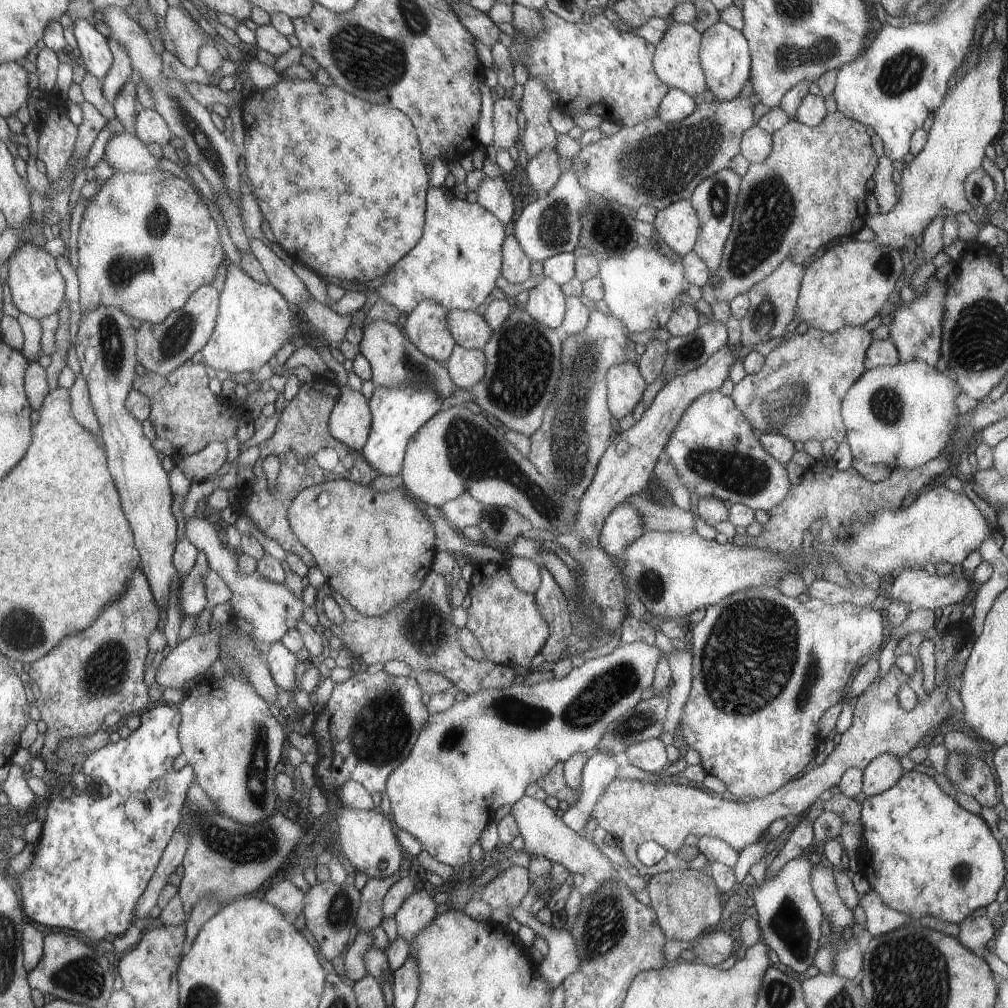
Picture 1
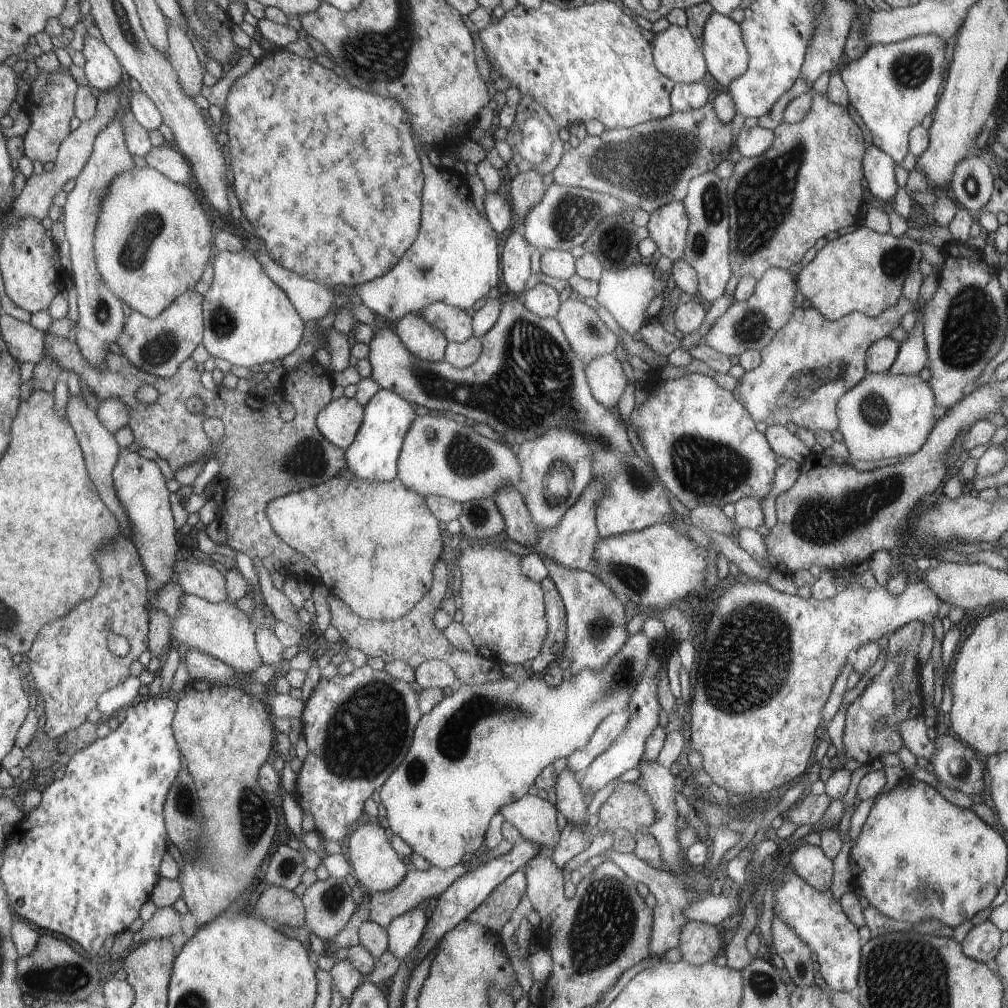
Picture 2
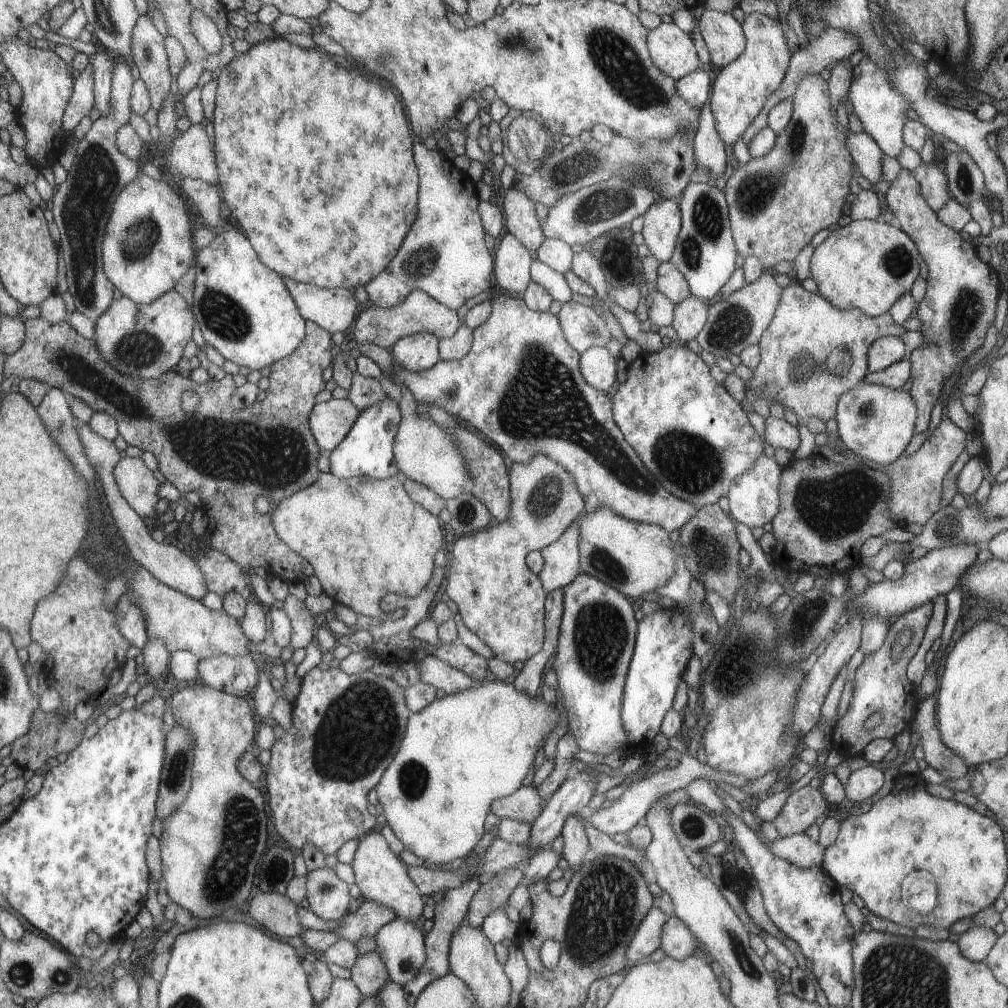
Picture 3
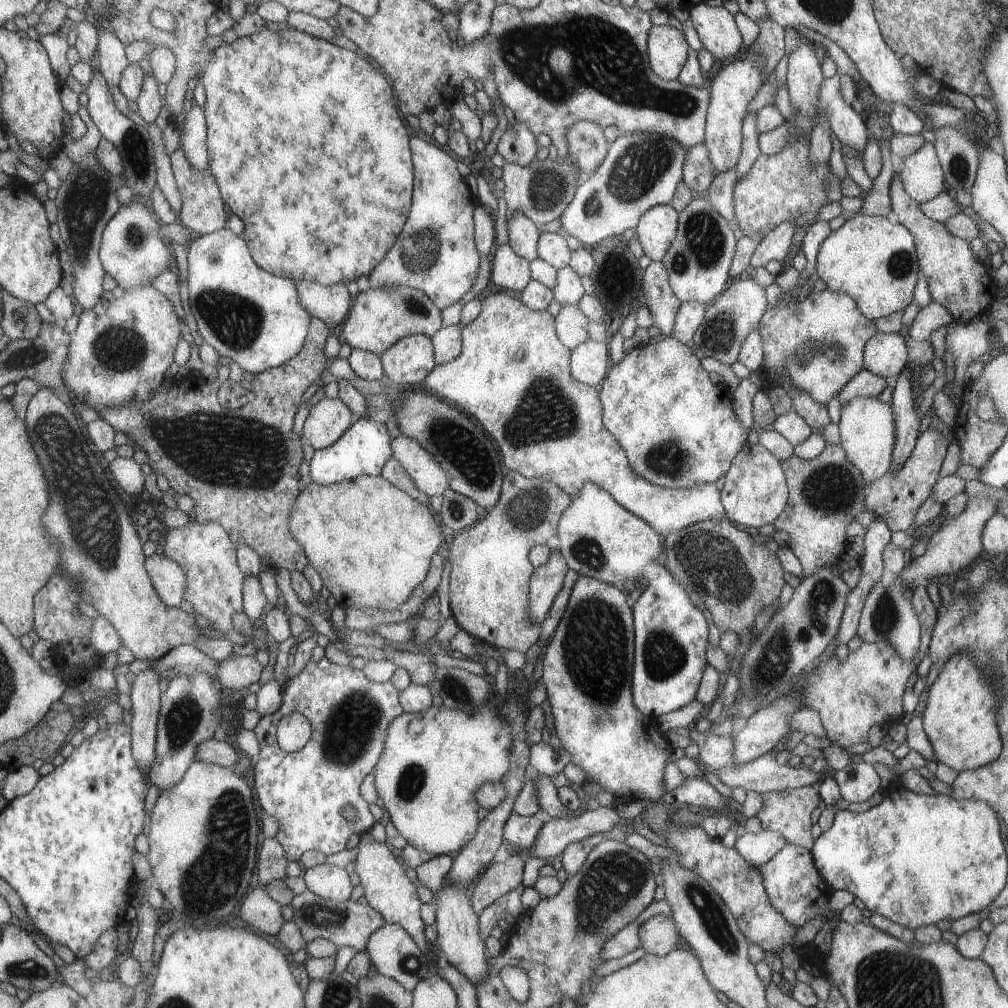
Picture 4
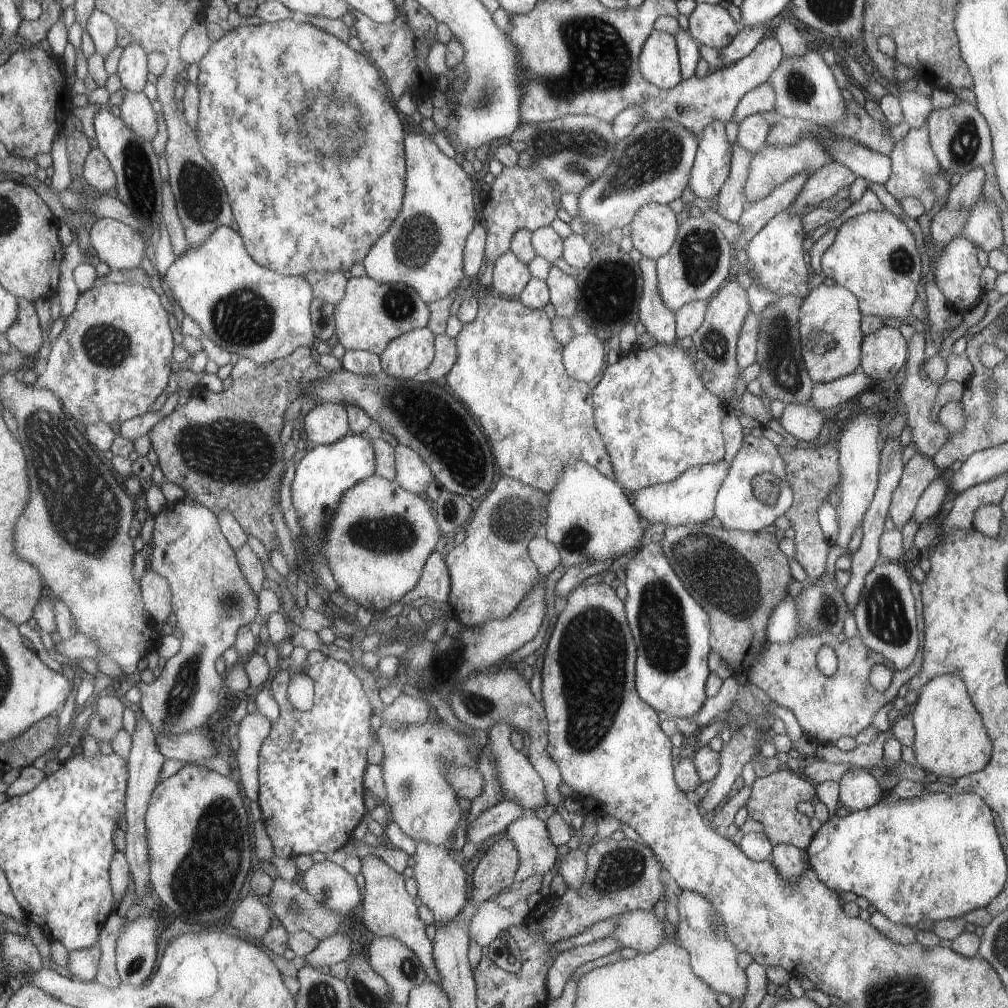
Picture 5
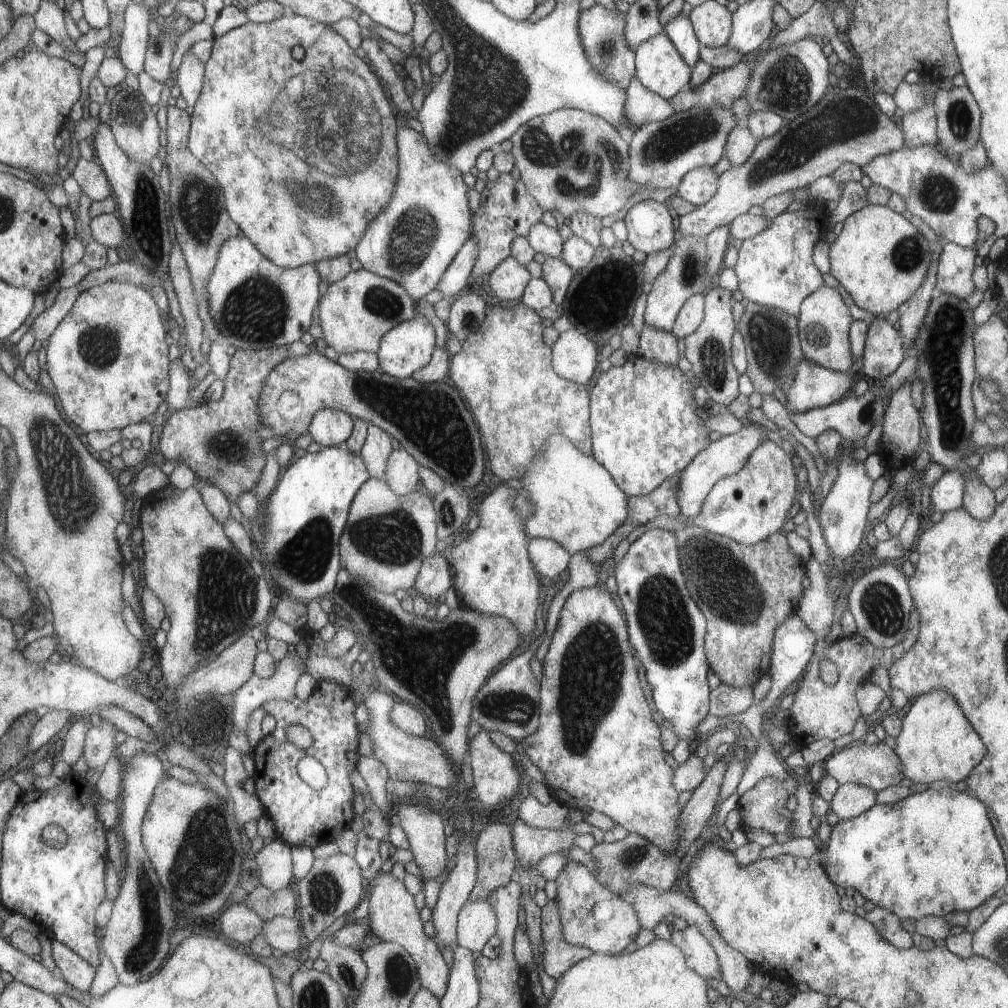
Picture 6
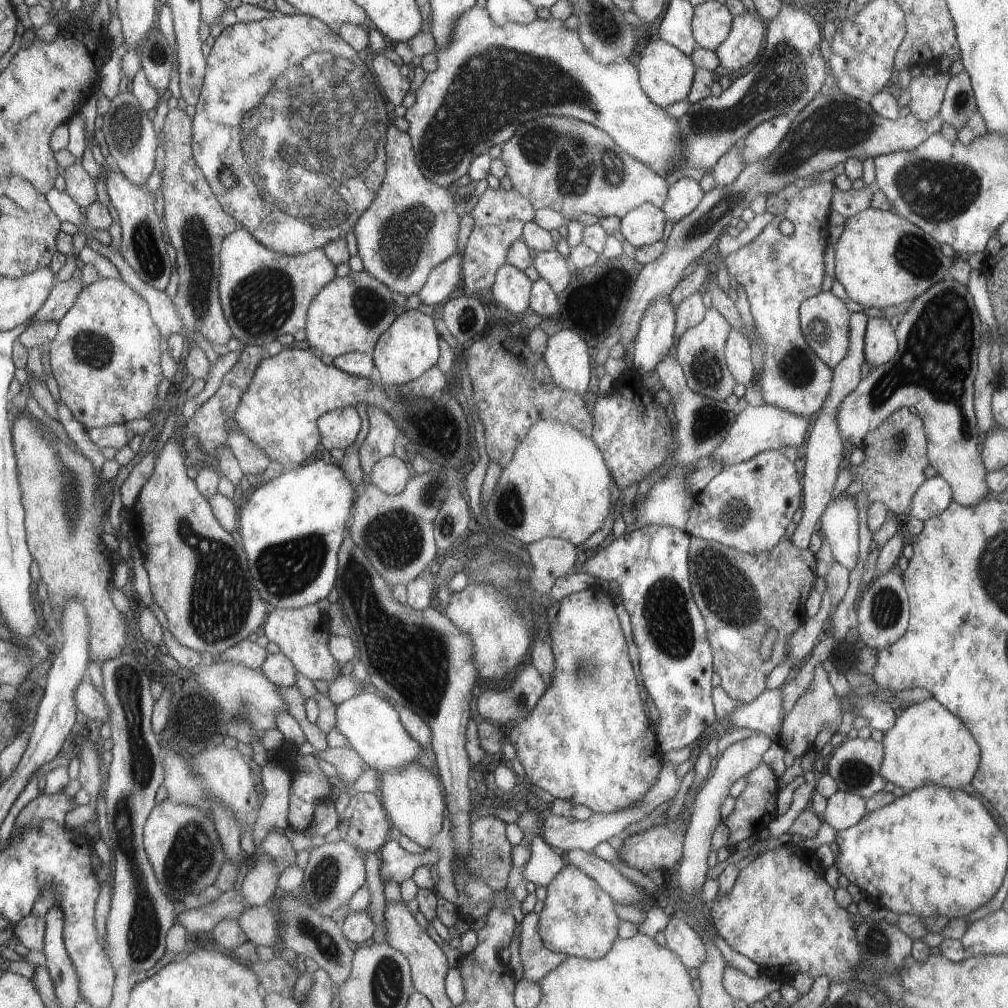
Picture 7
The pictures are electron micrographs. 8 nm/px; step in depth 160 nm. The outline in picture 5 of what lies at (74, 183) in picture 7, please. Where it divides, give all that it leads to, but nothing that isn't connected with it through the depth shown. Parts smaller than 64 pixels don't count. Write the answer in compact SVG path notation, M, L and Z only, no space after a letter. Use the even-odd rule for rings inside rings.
M99 146L93 147L88 154L83 174L88 184L99 194L113 190L118 185L118 176L109 157Z

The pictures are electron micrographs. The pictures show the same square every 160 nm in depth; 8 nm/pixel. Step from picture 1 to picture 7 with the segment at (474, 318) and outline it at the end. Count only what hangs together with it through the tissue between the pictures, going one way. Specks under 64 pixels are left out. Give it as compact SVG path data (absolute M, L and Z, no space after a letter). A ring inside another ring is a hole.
M349 271L344 277L329 281L310 302L306 310L306 324L301 337L309 342L310 350L318 355L329 354L331 358L359 351L370 353L378 338L395 320L396 313L390 287L373 278L367 271Z

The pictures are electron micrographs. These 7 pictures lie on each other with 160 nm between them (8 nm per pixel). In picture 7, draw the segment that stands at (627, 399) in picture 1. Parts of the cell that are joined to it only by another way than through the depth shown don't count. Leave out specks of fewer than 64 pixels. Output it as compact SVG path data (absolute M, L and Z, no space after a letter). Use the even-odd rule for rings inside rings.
M560 330L548 336L542 357L559 388L583 395L591 378L591 362L582 335Z

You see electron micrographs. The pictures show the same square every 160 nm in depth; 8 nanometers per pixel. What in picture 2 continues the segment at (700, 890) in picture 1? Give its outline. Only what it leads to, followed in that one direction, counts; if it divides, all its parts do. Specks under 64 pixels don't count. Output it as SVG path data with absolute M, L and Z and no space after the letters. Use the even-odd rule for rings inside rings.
M608 848L600 852L599 856L608 857L610 862L613 862L615 866L625 871L636 883L643 884L648 889L648 892L655 897L655 906L652 909L653 925L651 926L650 933L649 954L661 956L669 949L676 948L681 926L686 922L685 918L681 916L681 910L687 908L690 903L693 903L693 896L689 894L689 890L685 890L683 884L679 884L669 872L652 868L647 862L637 858L635 854L623 854L623 852L615 850L615 848Z

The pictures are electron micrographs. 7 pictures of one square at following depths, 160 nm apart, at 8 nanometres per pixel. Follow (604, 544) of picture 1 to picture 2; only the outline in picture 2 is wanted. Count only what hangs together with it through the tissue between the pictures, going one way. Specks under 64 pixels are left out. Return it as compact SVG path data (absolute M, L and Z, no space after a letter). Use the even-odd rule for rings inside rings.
M520 299L504 302L502 304L502 309L499 310L498 321L495 322L494 326L491 326L490 330L487 330L486 334L481 336L482 351L479 354L479 357L475 362L471 362L470 366L465 366L465 368L457 368L444 361L425 362L422 359L415 358L415 356L409 354L409 352L405 350L401 340L397 336L397 332L393 332L393 330L389 330L389 328L375 329L375 336L371 338L371 342L369 342L368 346L369 352L366 358L369 360L372 368L372 374L369 378L377 382L379 389L384 389L388 392L397 394L410 404L417 404L417 406L423 406L429 410L445 412L449 415L459 414L466 419L485 424L496 432L498 436L503 436L505 443L514 448L521 445L523 442L541 438L547 430L554 428L571 428L571 430L575 430L575 434L579 434L581 438L585 439L587 446L590 448L589 452L591 466L593 467L593 478L600 477L601 480L603 480L603 486L606 486L606 490L603 490L602 502L599 502L597 507L598 537L608 538L611 537L611 534L622 534L627 533L628 531L634 532L635 530L647 529L647 526L655 524L672 526L677 520L673 508L669 505L666 492L663 491L661 484L656 481L657 476L655 476L655 472L653 472L651 466L648 466L643 459L640 459L633 451L633 448L631 448L622 420L615 411L609 410L607 406L603 406L603 404L595 400L592 391L590 390L589 380L587 380L585 376L585 366L582 363L582 360L571 351L570 342L566 339L562 326L560 326L558 320L554 317L539 317L538 315L532 314L529 310L526 310L525 306L522 306Z

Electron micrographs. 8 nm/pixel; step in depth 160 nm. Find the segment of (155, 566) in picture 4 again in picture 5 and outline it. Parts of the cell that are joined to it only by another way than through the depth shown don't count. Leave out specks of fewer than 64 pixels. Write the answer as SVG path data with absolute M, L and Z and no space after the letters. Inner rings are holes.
M149 567L142 572L140 581L144 609L153 619L171 620L171 593L168 580Z

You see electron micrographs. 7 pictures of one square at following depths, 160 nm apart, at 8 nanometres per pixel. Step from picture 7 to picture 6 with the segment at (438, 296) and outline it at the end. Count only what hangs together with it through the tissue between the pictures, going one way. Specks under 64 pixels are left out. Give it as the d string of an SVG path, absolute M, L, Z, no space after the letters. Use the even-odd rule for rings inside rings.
M472 236L459 249L457 256L447 265L446 272L438 280L438 285L435 289L441 292L443 298L451 300L463 288L466 280L472 274L472 268L477 255L478 246L475 238Z

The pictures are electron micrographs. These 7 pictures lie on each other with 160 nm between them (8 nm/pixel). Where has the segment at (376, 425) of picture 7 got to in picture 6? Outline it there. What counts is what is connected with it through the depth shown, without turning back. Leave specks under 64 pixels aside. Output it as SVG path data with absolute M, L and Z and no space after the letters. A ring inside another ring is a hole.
M368 424L359 456L366 463L366 469L371 477L382 478L391 451L390 434L383 432L378 426Z

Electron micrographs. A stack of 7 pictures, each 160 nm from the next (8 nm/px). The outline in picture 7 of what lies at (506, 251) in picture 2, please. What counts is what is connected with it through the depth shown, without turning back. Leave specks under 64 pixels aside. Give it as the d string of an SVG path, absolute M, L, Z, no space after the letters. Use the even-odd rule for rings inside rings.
M503 263L495 273L491 296L508 312L522 316L529 312L530 286L533 284L524 271Z

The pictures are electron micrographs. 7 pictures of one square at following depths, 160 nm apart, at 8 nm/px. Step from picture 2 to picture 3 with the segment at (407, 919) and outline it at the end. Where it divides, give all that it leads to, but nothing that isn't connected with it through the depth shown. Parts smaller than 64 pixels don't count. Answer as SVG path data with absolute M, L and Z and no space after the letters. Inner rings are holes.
M395 918L381 926L375 935L375 953L387 972L388 980L403 986L411 982L426 964L425 938L419 923Z

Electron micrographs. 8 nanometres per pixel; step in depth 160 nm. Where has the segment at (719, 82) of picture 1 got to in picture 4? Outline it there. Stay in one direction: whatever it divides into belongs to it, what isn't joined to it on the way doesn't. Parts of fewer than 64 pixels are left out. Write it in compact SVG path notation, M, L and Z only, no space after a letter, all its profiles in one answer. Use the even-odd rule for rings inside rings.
M703 2L694 4L688 11L702 48L717 60L729 58L741 48L743 39L734 16L724 7L710 7Z

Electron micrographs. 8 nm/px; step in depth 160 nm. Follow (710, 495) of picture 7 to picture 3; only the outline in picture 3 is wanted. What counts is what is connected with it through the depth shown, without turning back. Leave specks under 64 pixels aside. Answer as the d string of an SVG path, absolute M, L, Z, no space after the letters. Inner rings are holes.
M759 454L755 458L754 466L749 466L743 474L739 474L731 482L726 498L729 501L729 513L735 518L737 524L743 524L749 529L762 527L769 523L778 513L781 504L779 495L779 482L781 481L781 468L775 464L774 458Z

